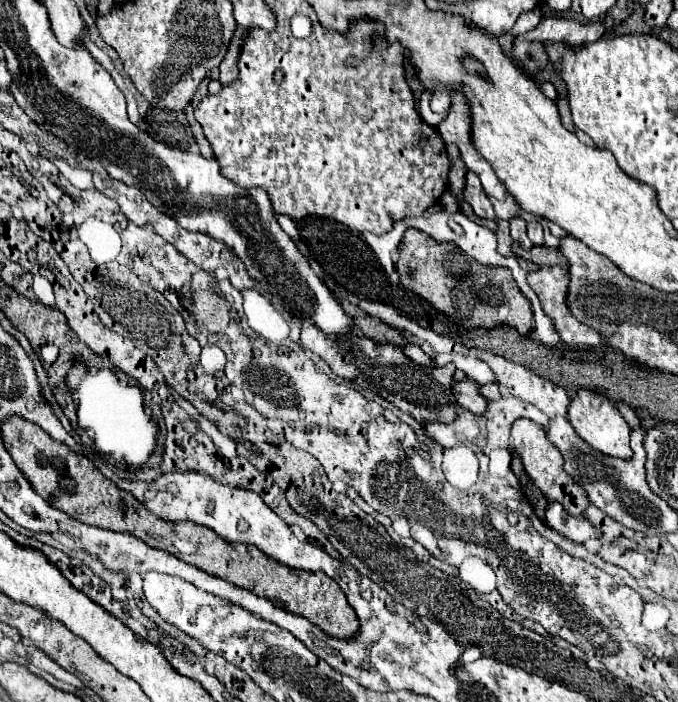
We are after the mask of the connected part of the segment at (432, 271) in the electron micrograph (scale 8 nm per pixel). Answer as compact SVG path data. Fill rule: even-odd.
M408 227L400 243L400 259L396 263L400 283L430 301L446 317L464 327L496 327L510 325L522 335L532 329L532 307L518 289L506 267L482 265L466 257L454 243L438 243L420 229Z

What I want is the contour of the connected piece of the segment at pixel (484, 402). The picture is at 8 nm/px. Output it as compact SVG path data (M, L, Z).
M464 379L462 383L452 383L452 389L456 393L458 403L464 409L472 411L474 415L482 415L488 409L488 399L480 393L480 387L482 385L476 383L474 379Z

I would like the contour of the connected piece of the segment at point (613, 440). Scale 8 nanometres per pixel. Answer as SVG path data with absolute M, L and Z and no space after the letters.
M578 389L576 395L570 399L570 405L568 405L568 421L572 423L576 433L590 447L594 447L594 449L598 449L598 451L602 451L606 455L622 457L622 459L628 459L632 455L630 427L626 425L620 411L616 409L616 405L608 397L602 397L600 393L594 393L590 389Z

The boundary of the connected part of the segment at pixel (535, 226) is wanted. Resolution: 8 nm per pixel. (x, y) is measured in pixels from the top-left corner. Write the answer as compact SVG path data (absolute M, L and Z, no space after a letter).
M530 221L528 223L528 237L534 245L544 245L544 229L540 221Z

